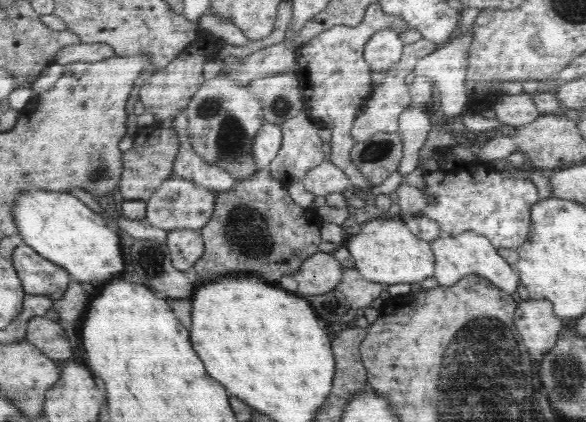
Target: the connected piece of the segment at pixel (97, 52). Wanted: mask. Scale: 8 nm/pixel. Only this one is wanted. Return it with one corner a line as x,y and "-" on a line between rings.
94,43
94,44
74,44
62,48
62,50
54,58
55,64
74,64
74,63
88,63
94,64
108,60
115,56
114,50
108,44

